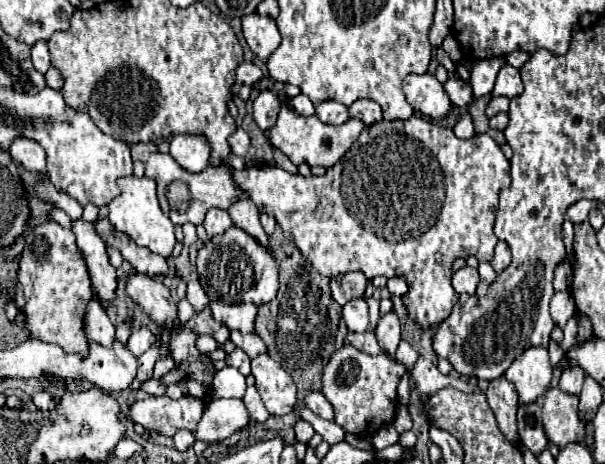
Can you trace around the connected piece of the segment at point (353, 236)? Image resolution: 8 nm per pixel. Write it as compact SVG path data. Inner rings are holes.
M410 117L406 121L396 121L396 123L388 123L388 121L378 121L374 125L368 125L360 137L356 139L356 143L344 153L344 157L330 169L326 169L326 173L322 177L302 177L302 175L290 175L286 173L282 167L276 167L276 165L268 165L268 163L246 163L244 169L234 169L234 167L226 167L226 165L208 165L204 171L200 173L190 173L190 171L184 171L168 153L152 153L150 159L146 161L146 177L154 179L156 181L156 191L158 191L158 201L162 205L162 209L166 211L168 207L168 201L166 201L166 185L170 185L174 179L182 179L190 185L190 193L192 193L192 201L190 201L190 207L188 211L180 213L176 210L169 212L169 217L174 225L184 225L185 223L194 223L194 225L200 225L204 221L204 215L208 209L212 207L218 207L218 209L228 209L234 201L238 199L250 199L256 203L256 207L260 209L260 213L266 213L266 215L272 215L278 225L282 227L286 239L290 243L294 243L302 257L314 267L314 271L318 271L320 275L326 275L326 277L336 277L336 275L342 275L342 273L348 273L348 271L362 271L366 275L366 279L374 279L376 275L386 275L386 277L404 277L406 283L408 283L408 293L404 295L404 307L410 315L410 319L420 327L420 329L428 329L428 327L436 327L440 325L452 311L452 307L456 305L458 301L458 293L454 293L452 289L452 263L458 259L458 257L470 257L474 255L476 259L480 261L492 261L492 255L494 255L494 247L498 243L492 227L494 227L494 217L496 217L496 209L498 209L498 193L508 187L510 183L510 161L504 157L504 153L500 151L500 145L490 137L490 135L474 135L472 139L458 139L454 135L452 129L448 127L438 127L436 123L430 123L428 119L422 119L422 117ZM342 171L344 171L344 183L342 183ZM342 183L342 197L340 199L340 185ZM386 231L386 235L384 235Z

